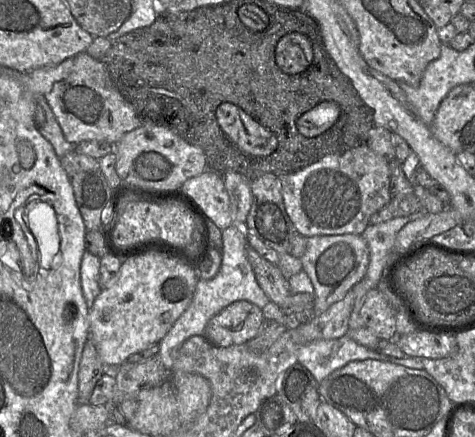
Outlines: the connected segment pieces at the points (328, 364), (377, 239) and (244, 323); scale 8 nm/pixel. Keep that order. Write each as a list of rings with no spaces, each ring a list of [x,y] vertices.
[[[346,335],[332,340],[316,340],[304,345],[298,351],[298,363],[304,366],[318,383],[351,361],[367,359],[391,362],[410,369],[424,369],[421,362],[379,354],[356,343]]]
[[[424,208],[420,212],[409,216],[393,218],[386,222],[371,225],[369,224],[361,236],[366,241],[369,249],[369,264],[364,277],[355,284],[355,301],[350,313],[348,326],[352,329],[364,327],[359,311],[362,307],[363,298],[366,293],[377,287],[383,277],[389,256],[393,253],[393,245],[396,234],[409,222],[422,218],[426,214]]]
[[[236,301],[209,320],[203,336],[217,347],[246,344],[257,336],[264,320],[261,308]]]

